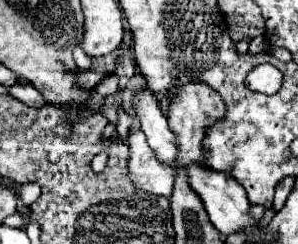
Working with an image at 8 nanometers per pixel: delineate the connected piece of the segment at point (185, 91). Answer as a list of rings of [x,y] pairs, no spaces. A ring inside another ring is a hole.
[[[199,80],[173,86],[169,92],[169,110],[167,110],[167,120],[171,130],[177,134],[177,142],[181,148],[179,154],[179,166],[185,166],[189,162],[203,162],[203,150],[201,150],[201,140],[203,140],[203,126],[207,122],[215,122],[215,118],[223,116],[223,102],[215,90],[211,90],[209,84],[203,84]]]

